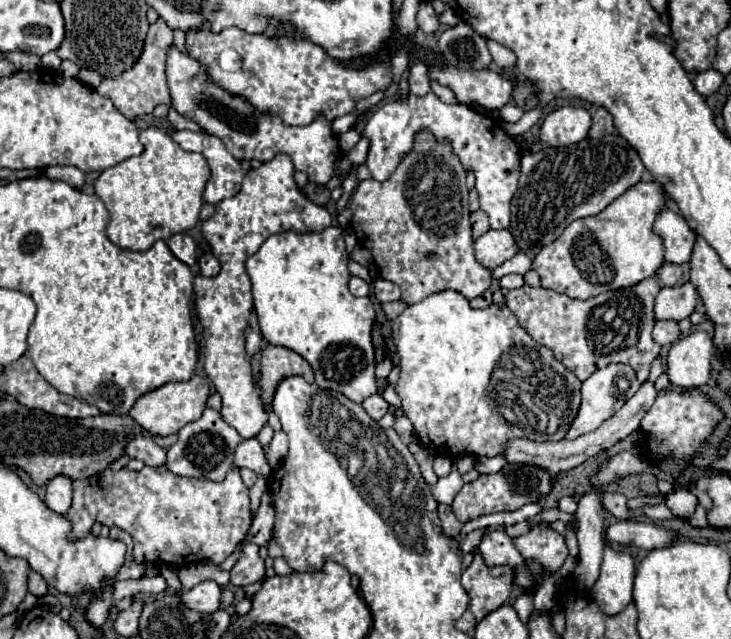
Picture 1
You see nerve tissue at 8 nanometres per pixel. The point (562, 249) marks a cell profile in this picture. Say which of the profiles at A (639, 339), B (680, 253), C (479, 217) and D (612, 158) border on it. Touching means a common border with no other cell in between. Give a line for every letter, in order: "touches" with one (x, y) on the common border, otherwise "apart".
A: touches (594, 295)
B: touches (658, 235)
C: apart
D: touches (589, 215)

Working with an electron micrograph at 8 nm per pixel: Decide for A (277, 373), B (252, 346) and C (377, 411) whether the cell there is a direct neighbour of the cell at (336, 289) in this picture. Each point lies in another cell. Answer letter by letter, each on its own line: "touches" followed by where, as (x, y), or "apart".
A: touches (299, 355)
B: touches (260, 334)
C: touches (367, 397)

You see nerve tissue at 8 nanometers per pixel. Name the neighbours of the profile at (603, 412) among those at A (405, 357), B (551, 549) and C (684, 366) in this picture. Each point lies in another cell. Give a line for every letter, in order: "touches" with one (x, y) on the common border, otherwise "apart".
A: touches (577, 410)
B: apart
C: apart

